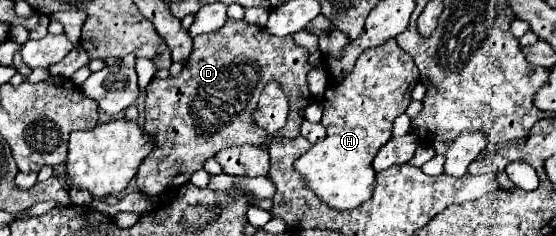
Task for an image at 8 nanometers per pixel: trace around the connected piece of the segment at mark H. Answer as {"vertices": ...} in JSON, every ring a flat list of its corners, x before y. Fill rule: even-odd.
{"vertices":[[390,38,380,46,366,48,342,84,326,90,322,116,326,138,294,162,306,188,326,206,334,210,352,210,372,198,376,186,372,160,378,148,390,140,394,118,404,114,412,102,410,92,416,82,418,68,412,56,402,52,396,40]]}

